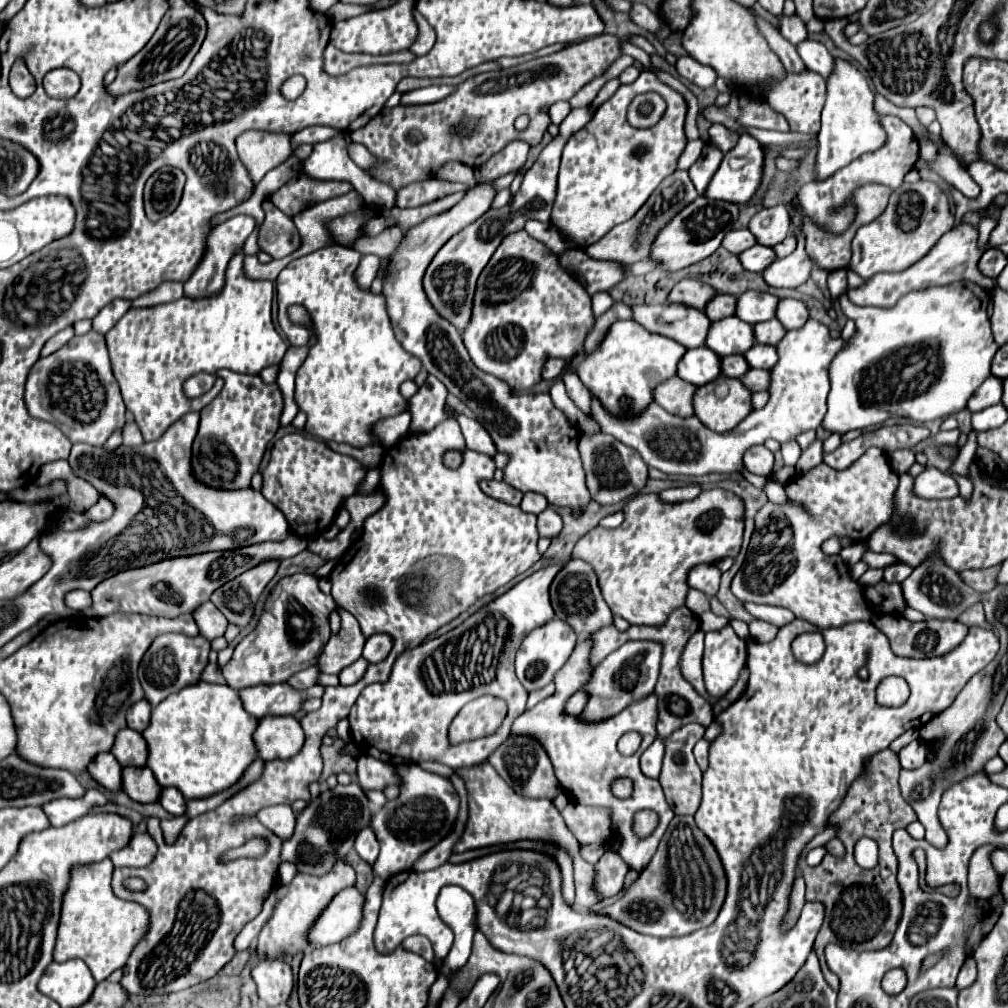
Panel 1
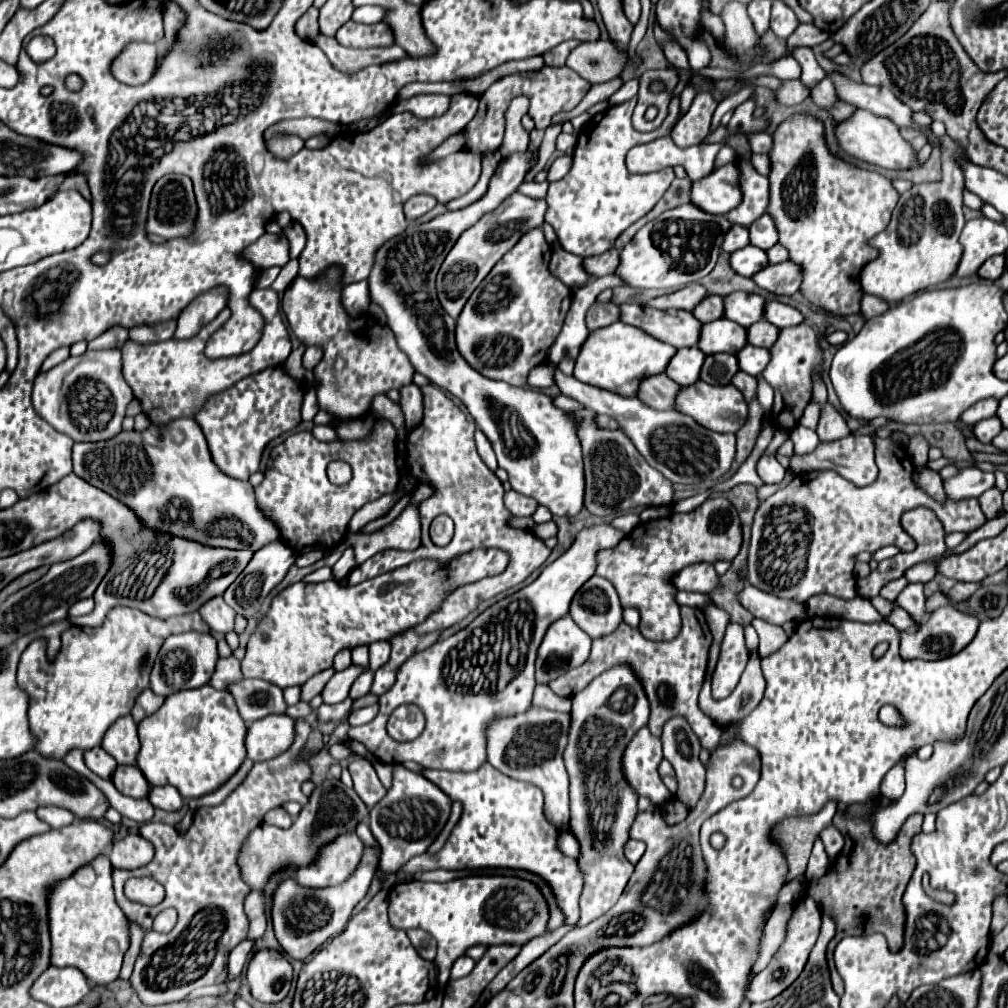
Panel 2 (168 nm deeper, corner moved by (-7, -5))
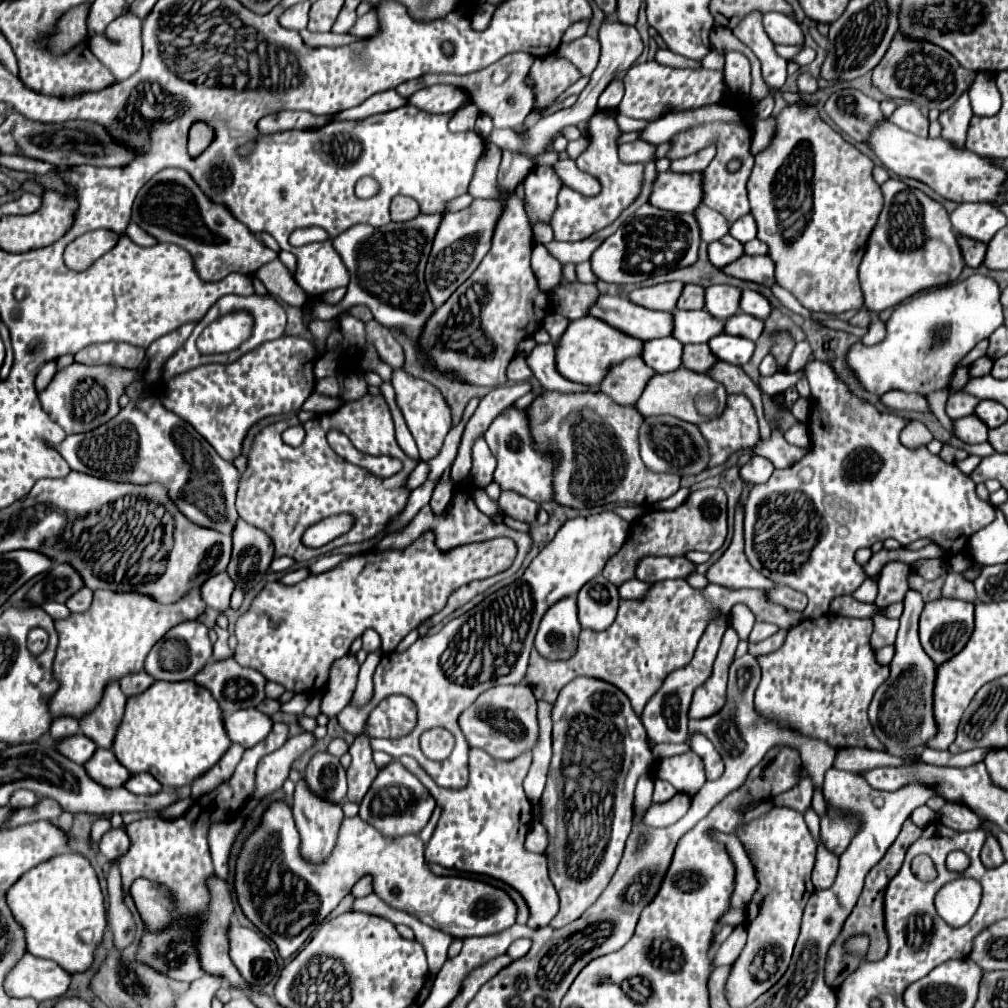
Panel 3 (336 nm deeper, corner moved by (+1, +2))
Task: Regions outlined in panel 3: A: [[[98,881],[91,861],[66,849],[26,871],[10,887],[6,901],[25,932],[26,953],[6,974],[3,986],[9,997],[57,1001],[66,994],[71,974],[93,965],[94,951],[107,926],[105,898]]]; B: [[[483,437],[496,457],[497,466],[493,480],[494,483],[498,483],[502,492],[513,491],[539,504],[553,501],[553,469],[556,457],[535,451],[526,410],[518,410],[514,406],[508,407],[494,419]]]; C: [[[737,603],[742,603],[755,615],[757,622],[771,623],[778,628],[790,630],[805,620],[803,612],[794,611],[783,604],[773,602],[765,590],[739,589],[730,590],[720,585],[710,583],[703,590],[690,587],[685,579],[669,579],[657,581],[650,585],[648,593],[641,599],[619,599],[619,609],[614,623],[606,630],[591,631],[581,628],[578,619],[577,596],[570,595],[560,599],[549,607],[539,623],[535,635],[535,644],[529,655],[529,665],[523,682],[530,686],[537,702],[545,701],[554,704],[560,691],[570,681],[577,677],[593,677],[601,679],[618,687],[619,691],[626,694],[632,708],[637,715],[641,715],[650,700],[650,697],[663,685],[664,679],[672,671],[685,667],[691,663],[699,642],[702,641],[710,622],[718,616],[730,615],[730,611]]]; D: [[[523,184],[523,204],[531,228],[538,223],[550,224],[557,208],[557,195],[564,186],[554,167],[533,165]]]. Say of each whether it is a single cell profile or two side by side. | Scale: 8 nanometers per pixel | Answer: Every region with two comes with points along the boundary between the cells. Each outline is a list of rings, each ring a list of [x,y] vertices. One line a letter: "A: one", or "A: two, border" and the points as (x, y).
A: two, border (26, 953), (29, 952), (35, 956), (53, 960), (70, 974)
B: one
C: two, border (581, 628), (573, 655), (568, 658), (548, 659), (533, 647)
D: one

